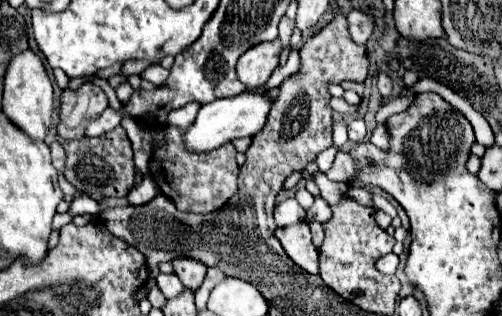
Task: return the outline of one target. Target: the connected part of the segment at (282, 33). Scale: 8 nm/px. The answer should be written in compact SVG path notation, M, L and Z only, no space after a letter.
M284 16L284 20L278 25L278 37L280 42L282 42L282 48L288 48L288 45L290 44L290 36L292 36L292 30L294 30L294 22L288 20L288 18Z

